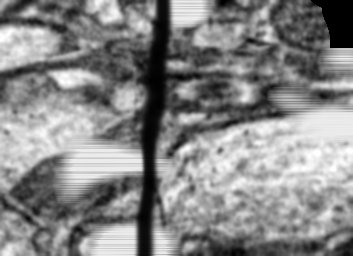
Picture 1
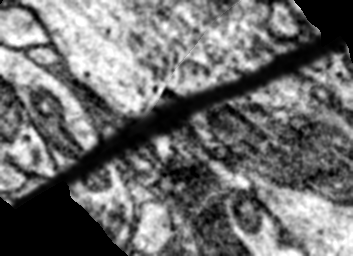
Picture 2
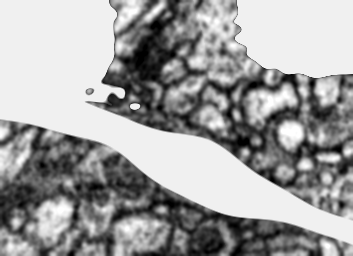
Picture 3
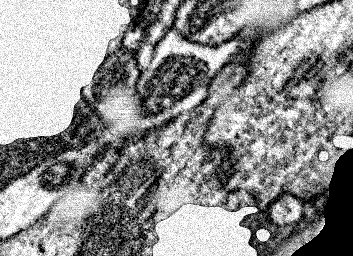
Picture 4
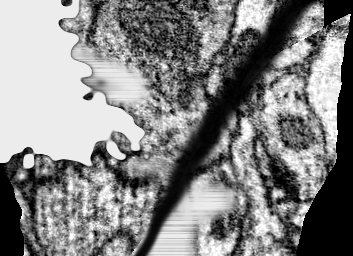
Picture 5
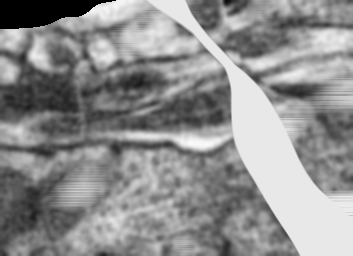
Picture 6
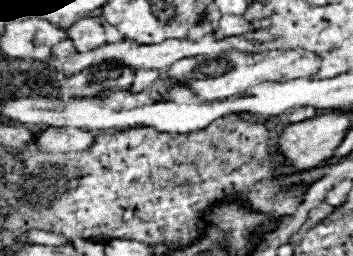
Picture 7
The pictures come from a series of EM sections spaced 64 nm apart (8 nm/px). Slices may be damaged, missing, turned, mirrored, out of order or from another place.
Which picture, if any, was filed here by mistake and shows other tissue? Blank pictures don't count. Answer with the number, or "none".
3

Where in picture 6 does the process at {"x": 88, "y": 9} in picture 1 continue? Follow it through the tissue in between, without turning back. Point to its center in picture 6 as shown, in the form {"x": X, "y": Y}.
{"x": 102, "y": 49}

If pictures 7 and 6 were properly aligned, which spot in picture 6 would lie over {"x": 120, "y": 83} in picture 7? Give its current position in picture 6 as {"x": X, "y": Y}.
{"x": 139, "y": 101}

